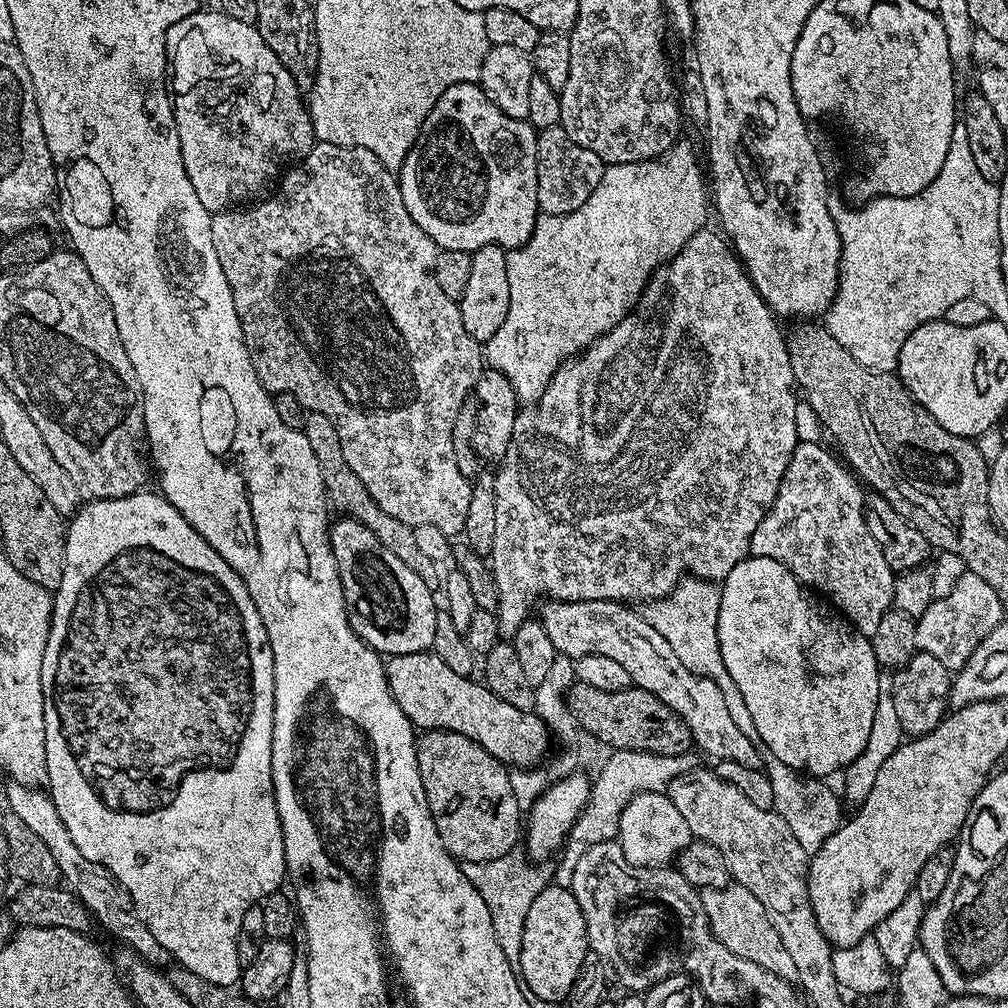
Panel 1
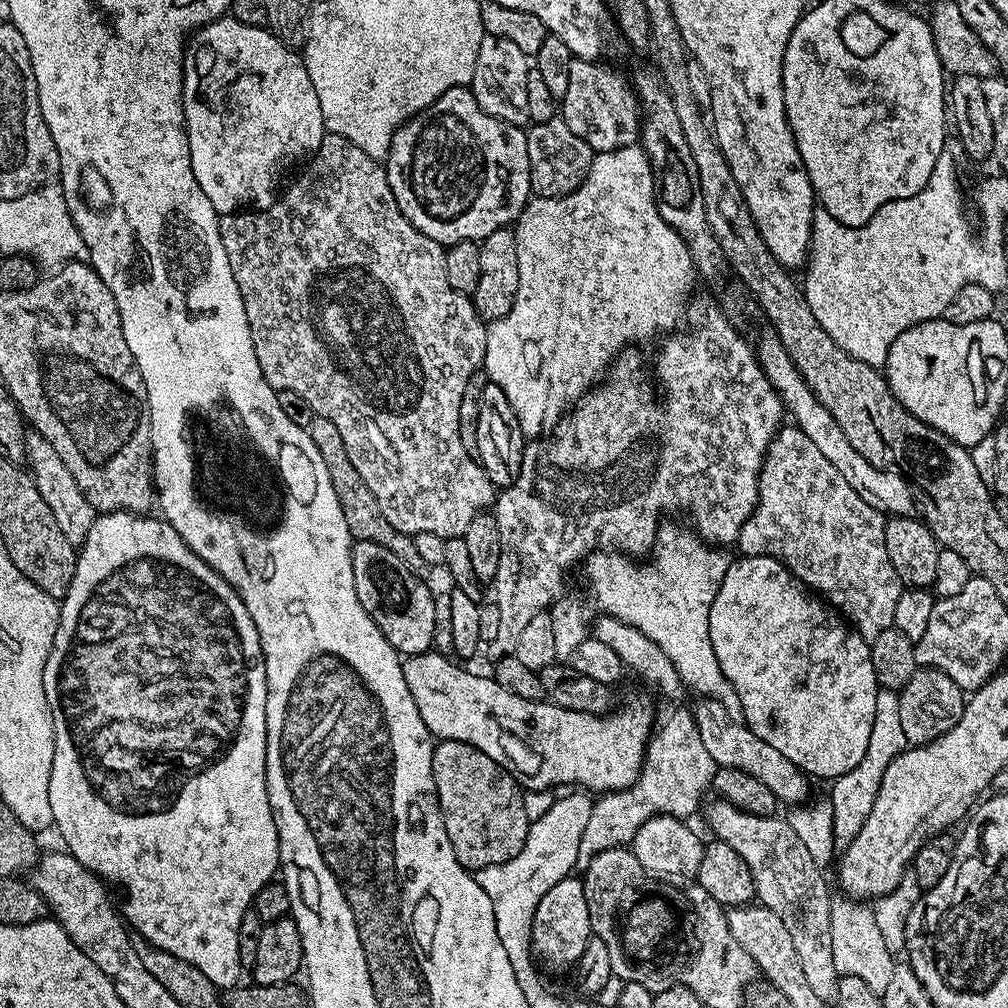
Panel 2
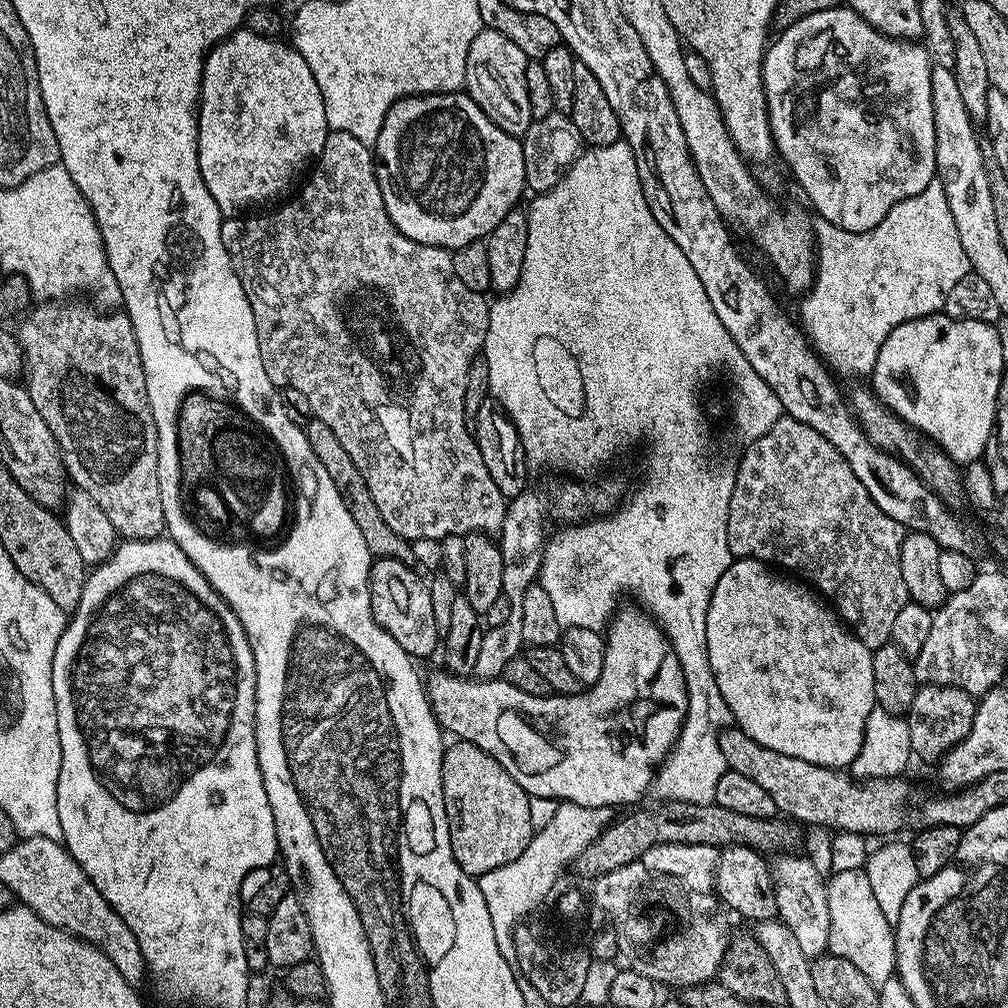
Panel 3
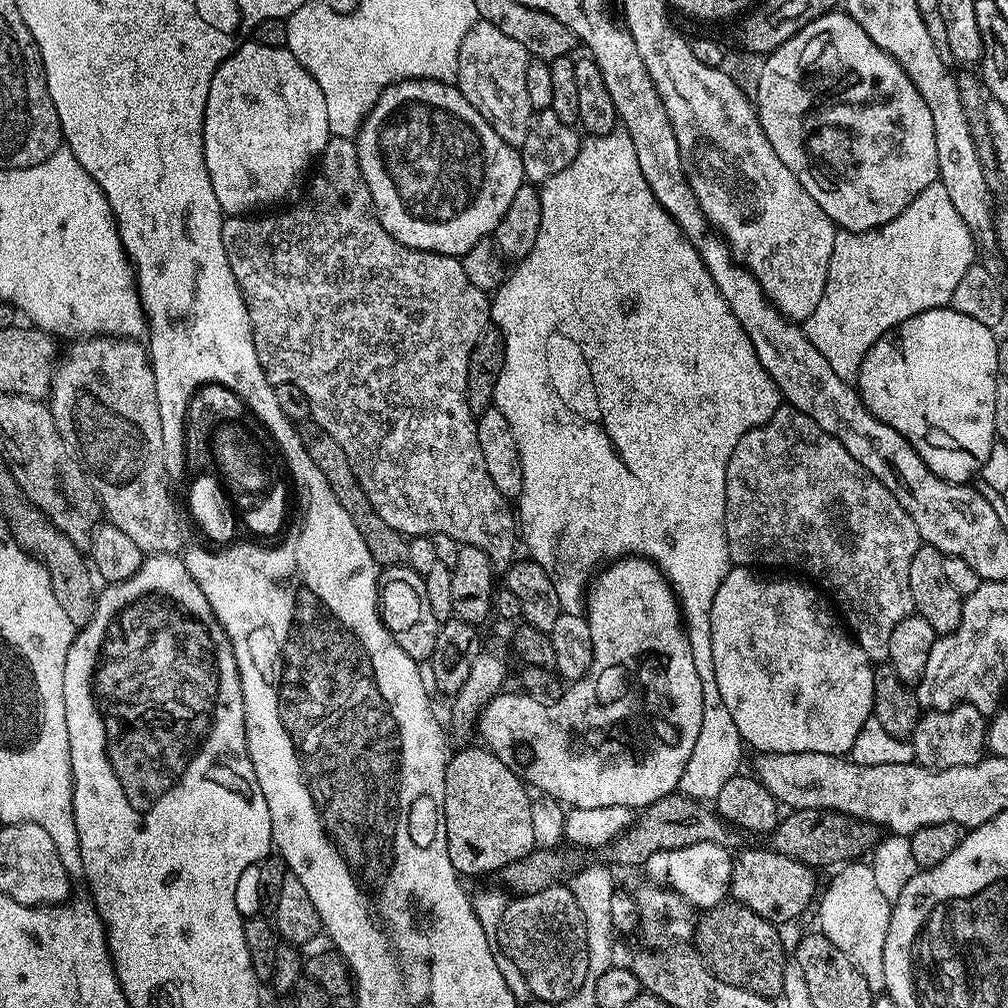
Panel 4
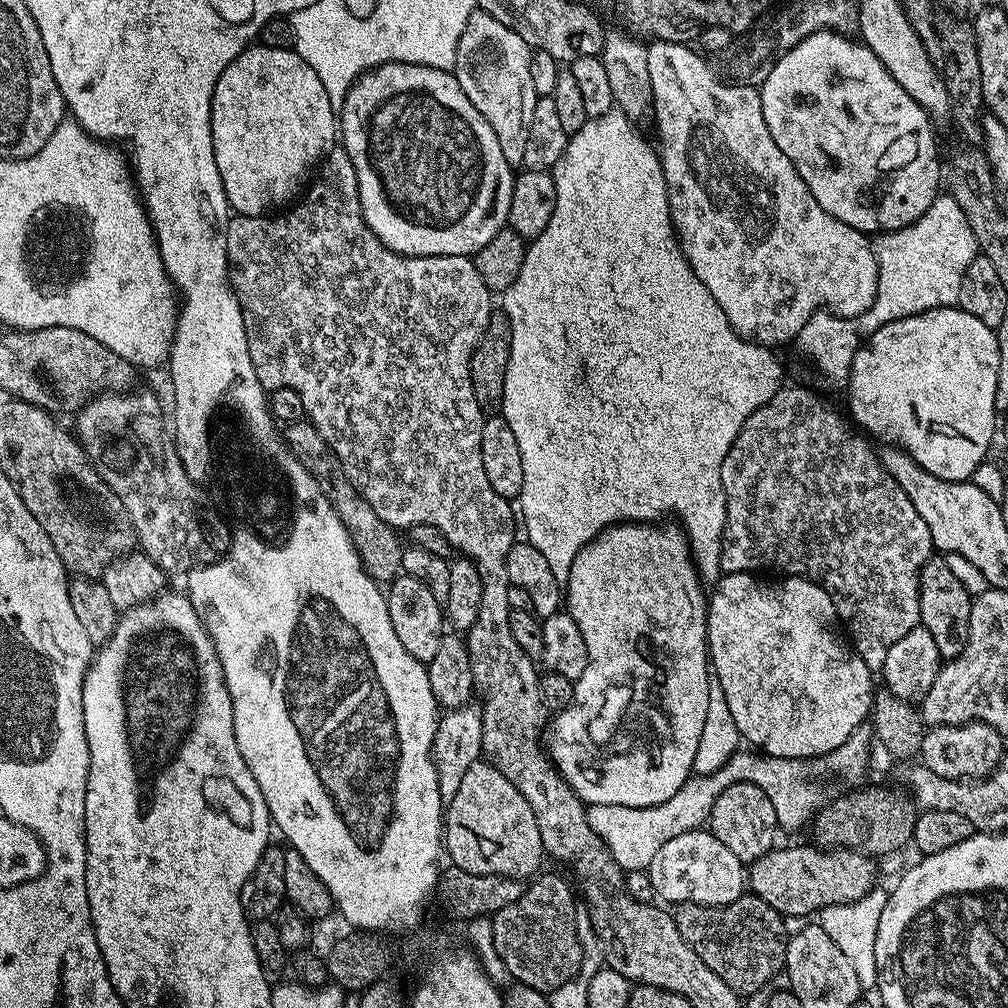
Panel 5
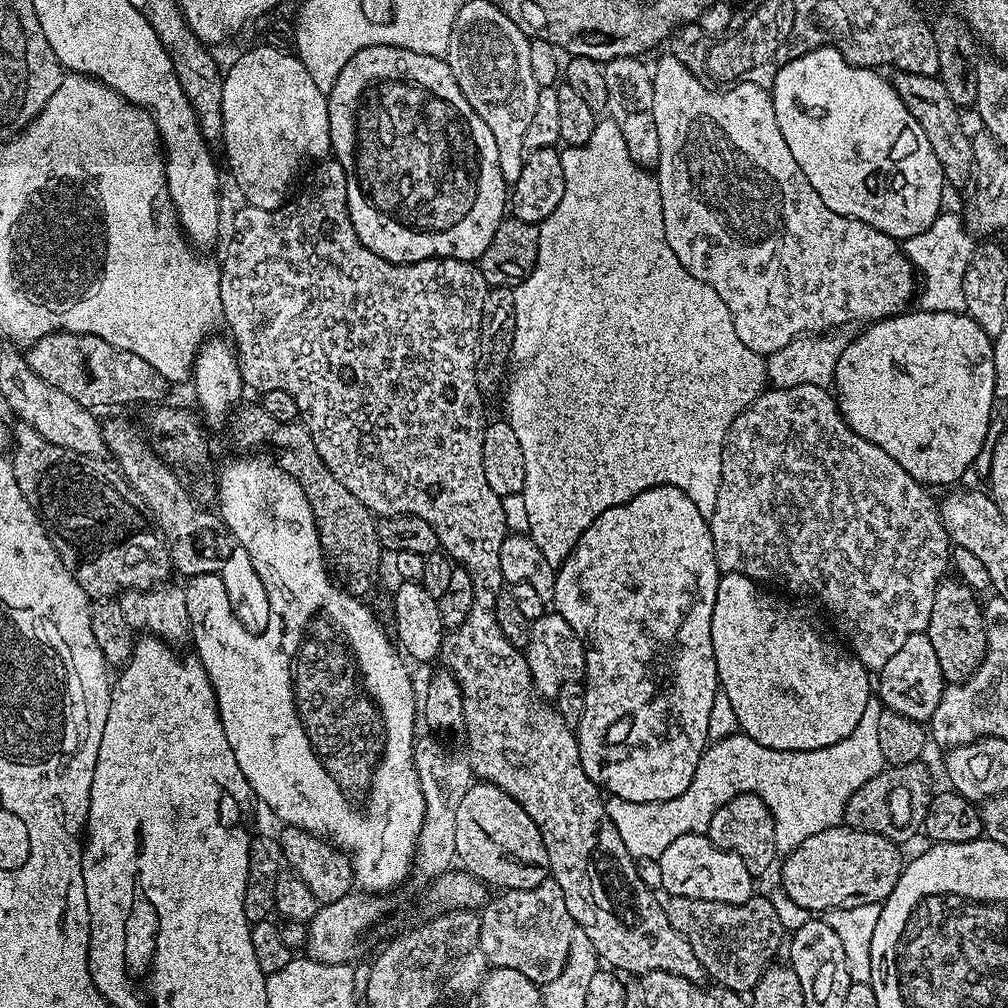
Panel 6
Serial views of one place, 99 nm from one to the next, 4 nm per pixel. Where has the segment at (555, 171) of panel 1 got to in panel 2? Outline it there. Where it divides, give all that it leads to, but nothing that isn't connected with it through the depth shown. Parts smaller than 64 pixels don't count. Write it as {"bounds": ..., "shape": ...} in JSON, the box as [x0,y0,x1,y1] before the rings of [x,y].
{"bounds":[526,118,594,198],"shape":[[[557,118],[550,122],[532,124],[527,129],[526,154],[530,154],[530,186],[532,196],[542,198],[554,198],[565,196],[575,190],[586,178],[588,167],[592,165],[594,155],[592,147],[570,126],[566,126],[563,118]]]}

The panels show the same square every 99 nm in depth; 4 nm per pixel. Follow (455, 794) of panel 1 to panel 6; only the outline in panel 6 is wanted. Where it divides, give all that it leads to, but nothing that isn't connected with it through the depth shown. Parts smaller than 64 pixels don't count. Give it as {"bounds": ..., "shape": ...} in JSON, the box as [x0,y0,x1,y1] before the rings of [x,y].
{"bounds":[454,782,550,890],"shape":[[[473,782],[466,790],[462,803],[454,814],[454,846],[456,859],[463,871],[472,873],[496,890],[536,887],[550,876],[546,846],[542,842],[538,826],[534,826],[530,814],[526,814],[526,810],[522,810],[522,806],[518,806],[518,802],[510,798],[510,794],[493,784]]]}

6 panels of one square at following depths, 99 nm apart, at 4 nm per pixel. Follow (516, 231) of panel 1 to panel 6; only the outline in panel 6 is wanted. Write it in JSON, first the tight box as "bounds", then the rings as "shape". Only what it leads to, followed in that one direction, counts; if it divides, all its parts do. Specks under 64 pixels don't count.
{"bounds":[326,43,510,264],"shape":[[[369,43],[338,74],[332,89],[326,93],[328,97],[328,117],[330,118],[330,138],[332,139],[331,155],[342,166],[346,174],[346,198],[350,210],[350,222],[354,222],[354,230],[362,242],[378,258],[386,258],[391,264],[413,264],[423,260],[467,260],[479,261],[480,255],[494,238],[494,230],[506,218],[506,205],[510,200],[509,185],[502,178],[502,166],[498,166],[498,146],[494,146],[494,134],[490,134],[490,126],[481,124],[475,114],[474,106],[466,102],[466,94],[456,85],[447,59],[433,58],[414,50],[399,48],[393,44]]]}

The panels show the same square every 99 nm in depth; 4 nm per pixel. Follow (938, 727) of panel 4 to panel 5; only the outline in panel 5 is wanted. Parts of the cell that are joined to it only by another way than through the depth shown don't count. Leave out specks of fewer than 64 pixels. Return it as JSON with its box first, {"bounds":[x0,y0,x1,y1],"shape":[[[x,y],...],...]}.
{"bounds":[918,720,1006,782],"shape":[[[971,720],[969,724],[938,724],[925,731],[918,756],[923,767],[934,770],[934,774],[942,778],[947,780],[963,778],[975,782],[992,775],[999,768],[1000,759],[1006,754],[1004,740],[1002,733],[980,720]]]}

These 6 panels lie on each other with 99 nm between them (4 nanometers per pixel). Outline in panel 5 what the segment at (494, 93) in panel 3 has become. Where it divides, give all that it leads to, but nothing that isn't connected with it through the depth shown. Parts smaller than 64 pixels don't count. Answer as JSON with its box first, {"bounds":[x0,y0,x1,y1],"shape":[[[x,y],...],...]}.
{"bounds":[454,11,538,166],"shape":[[[475,11],[458,38],[454,75],[459,91],[474,102],[474,106],[490,122],[492,132],[498,134],[498,146],[506,154],[506,162],[513,166],[524,163],[526,141],[530,138],[530,118],[538,99],[534,82],[530,82],[530,58],[533,49],[510,26],[502,26],[498,18]]]}

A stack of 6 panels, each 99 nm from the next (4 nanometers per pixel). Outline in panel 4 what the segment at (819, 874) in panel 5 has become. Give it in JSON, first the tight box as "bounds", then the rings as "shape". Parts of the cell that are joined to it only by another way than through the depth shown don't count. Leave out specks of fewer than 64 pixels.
{"bounds":[730,847,817,926],"shape":[[[767,847],[764,848],[741,851],[741,856],[737,855],[733,859],[730,896],[735,903],[754,910],[754,914],[766,918],[774,925],[783,926],[798,919],[807,910],[812,895],[814,900],[817,895],[817,873],[807,864],[794,858],[786,858],[786,854],[778,854]]]}

